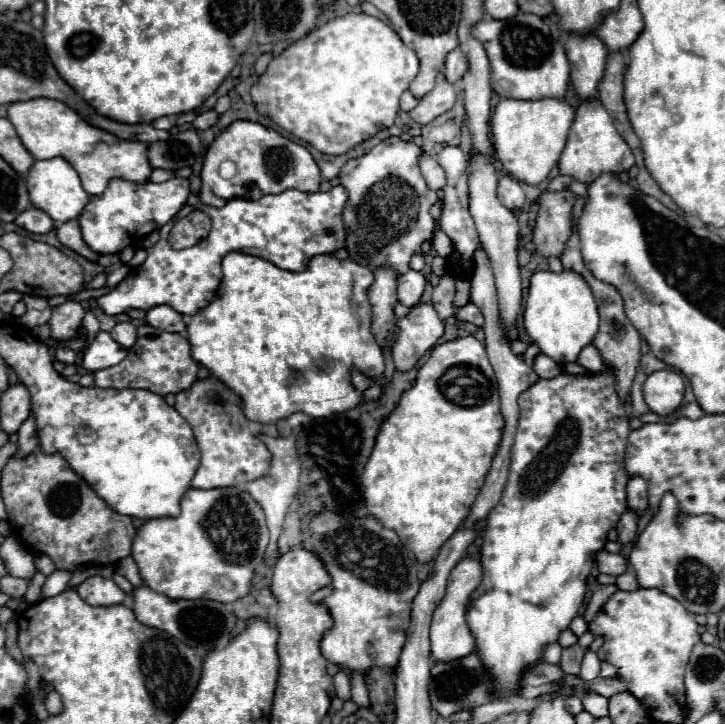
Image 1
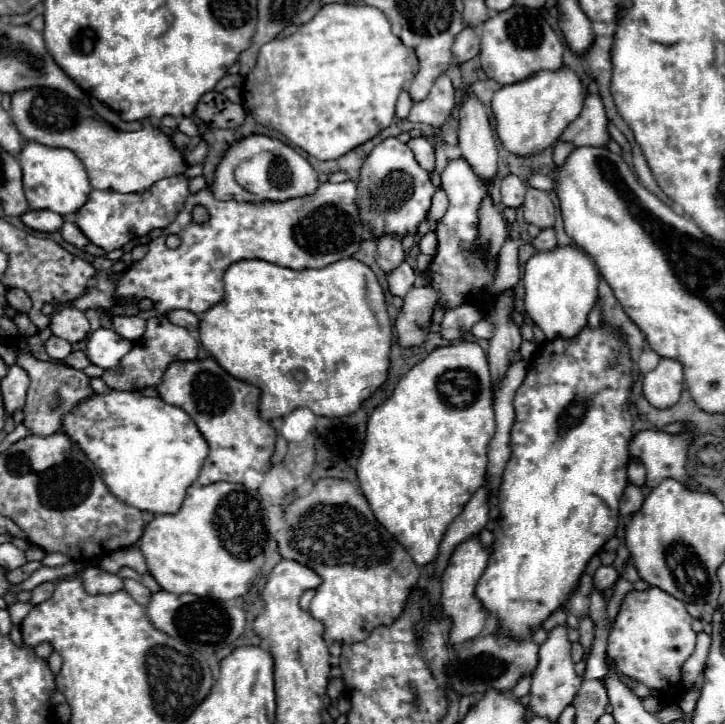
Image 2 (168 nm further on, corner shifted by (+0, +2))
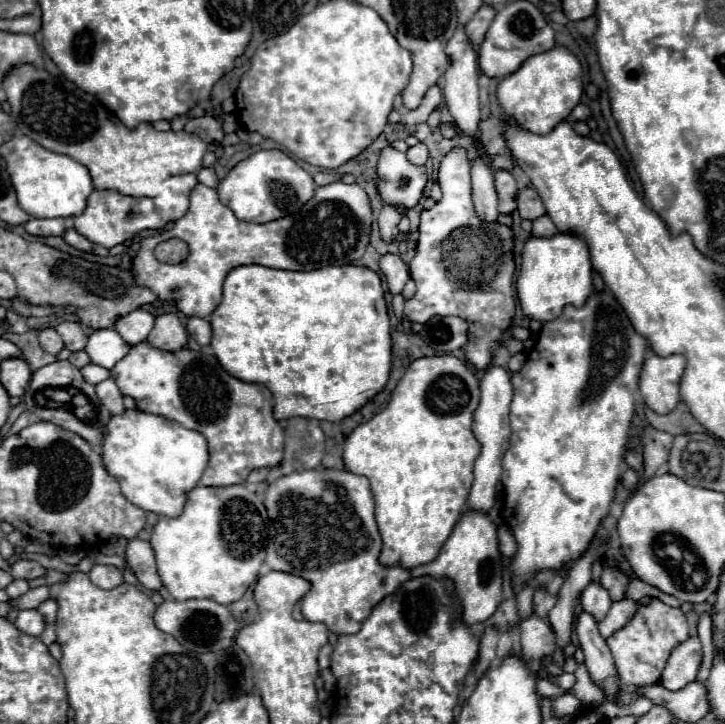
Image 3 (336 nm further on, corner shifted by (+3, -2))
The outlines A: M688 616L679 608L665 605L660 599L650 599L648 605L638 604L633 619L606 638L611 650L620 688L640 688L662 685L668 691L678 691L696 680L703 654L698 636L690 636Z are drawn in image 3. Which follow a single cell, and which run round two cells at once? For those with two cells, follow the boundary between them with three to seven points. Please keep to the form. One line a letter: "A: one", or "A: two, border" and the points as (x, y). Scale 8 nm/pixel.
A: two, border (690, 636), (683, 639), (669, 653), (658, 683)

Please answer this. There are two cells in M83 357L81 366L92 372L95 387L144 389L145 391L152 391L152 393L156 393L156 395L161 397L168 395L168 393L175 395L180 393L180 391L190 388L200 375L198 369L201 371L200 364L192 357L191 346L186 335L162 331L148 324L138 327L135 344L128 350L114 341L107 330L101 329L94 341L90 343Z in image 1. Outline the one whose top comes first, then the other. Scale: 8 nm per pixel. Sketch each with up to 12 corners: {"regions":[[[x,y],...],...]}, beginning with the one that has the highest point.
{"regions":[[[148,324],[95,387],[164,397],[200,375],[186,335]],[[101,329],[81,366],[93,374],[118,365],[127,349]]]}

